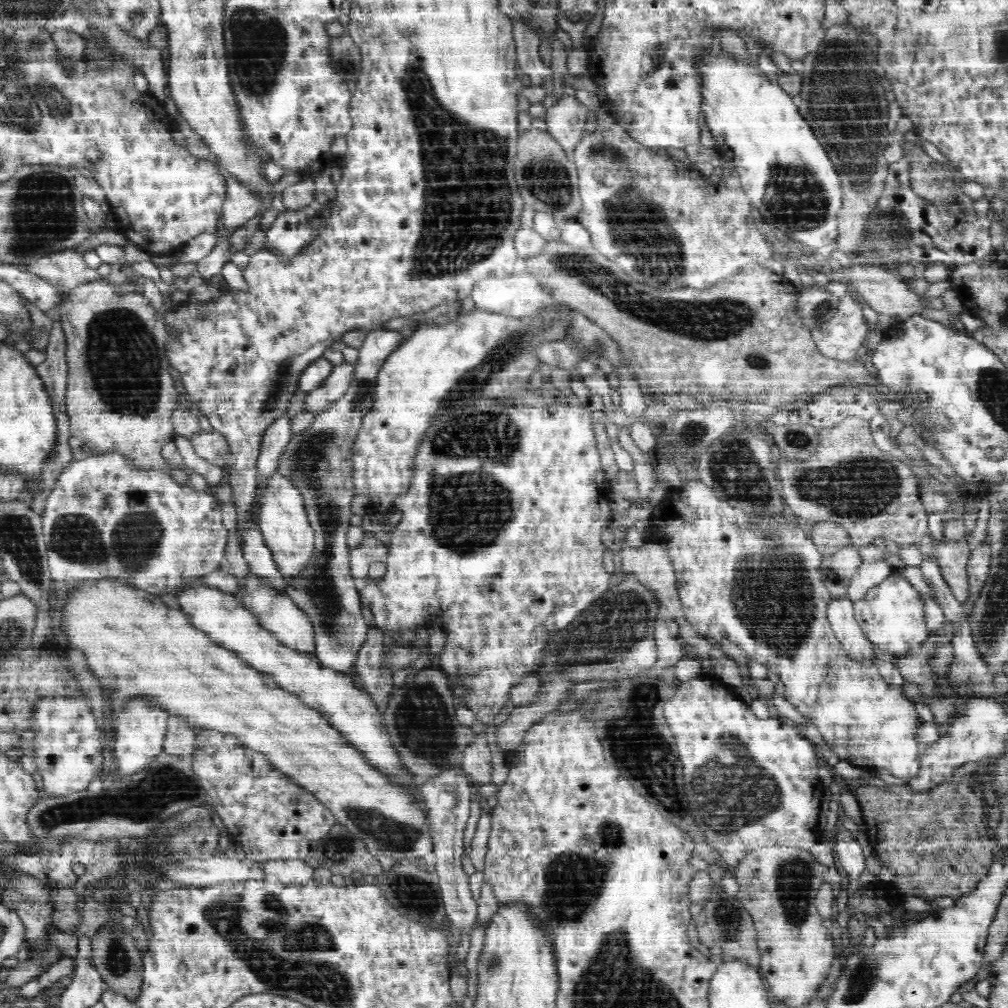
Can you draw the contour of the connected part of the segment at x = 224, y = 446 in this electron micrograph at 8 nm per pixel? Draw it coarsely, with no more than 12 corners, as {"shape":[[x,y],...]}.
{"shape":[[195,432],[194,452],[209,464],[228,465],[229,446],[219,432]]}

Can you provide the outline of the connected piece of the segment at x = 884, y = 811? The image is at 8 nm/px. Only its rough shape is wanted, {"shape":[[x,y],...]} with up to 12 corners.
{"shape":[[866,784],[854,796],[892,887],[931,901],[987,876],[978,791]]}

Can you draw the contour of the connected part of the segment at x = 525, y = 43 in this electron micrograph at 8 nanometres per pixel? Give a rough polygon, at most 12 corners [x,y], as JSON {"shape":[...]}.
{"shape":[[523,20],[512,22],[517,66],[531,86],[552,80],[540,59],[541,39]]}

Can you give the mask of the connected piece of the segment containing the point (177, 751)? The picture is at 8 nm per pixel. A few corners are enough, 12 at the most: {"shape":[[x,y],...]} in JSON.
{"shape":[[169,716],[163,752],[190,759],[196,734],[181,716]]}

